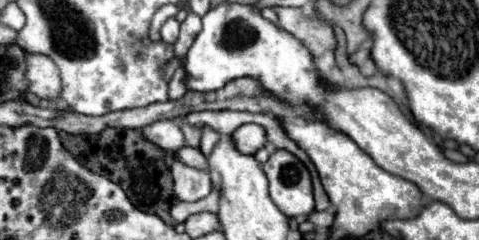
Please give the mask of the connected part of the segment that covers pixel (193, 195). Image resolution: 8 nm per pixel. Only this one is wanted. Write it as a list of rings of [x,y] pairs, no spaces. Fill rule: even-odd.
[[[174,158],[171,174],[175,182],[175,196],[179,200],[195,202],[205,198],[211,192],[210,174],[205,170],[191,168]]]

